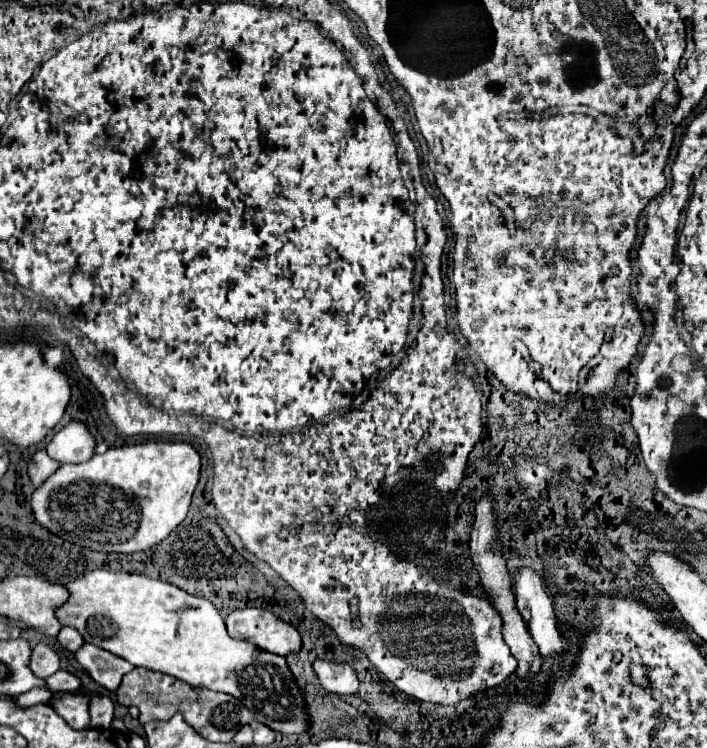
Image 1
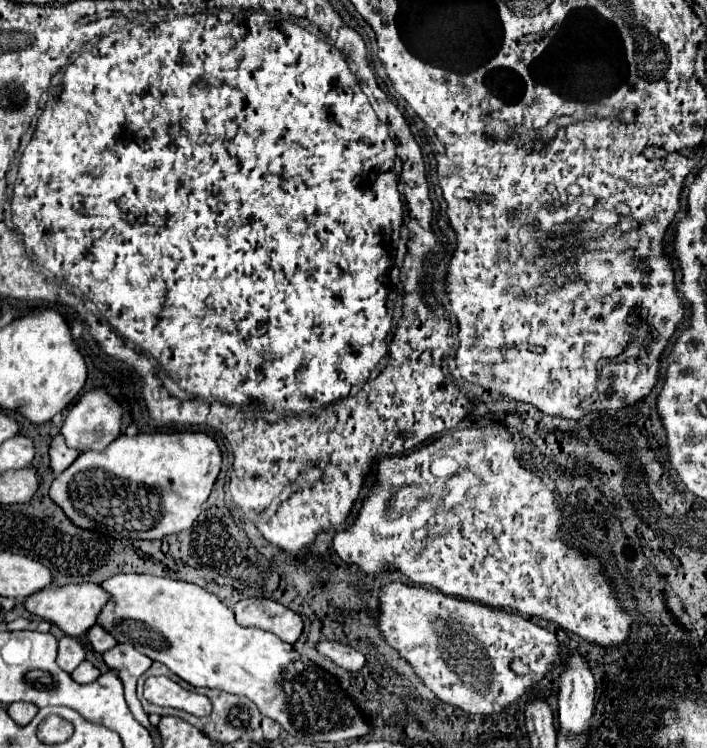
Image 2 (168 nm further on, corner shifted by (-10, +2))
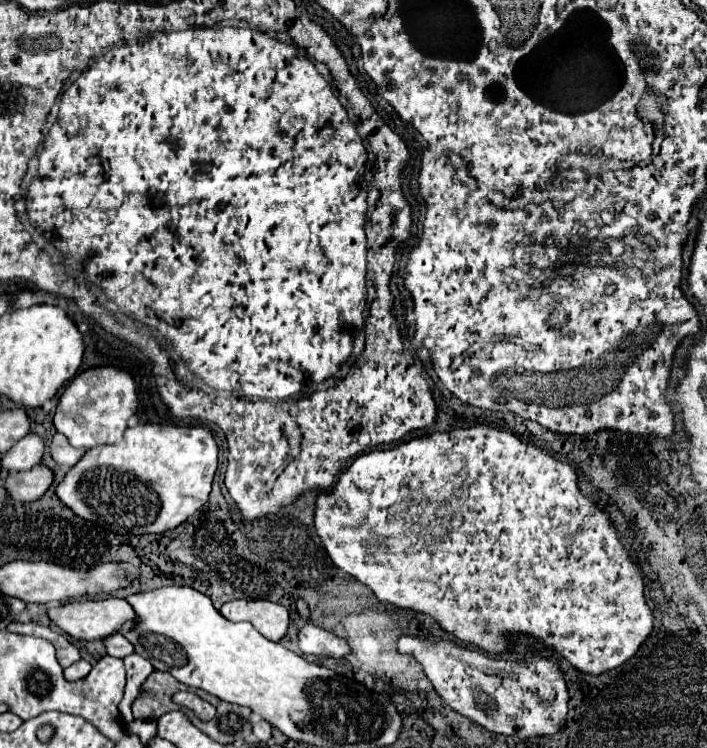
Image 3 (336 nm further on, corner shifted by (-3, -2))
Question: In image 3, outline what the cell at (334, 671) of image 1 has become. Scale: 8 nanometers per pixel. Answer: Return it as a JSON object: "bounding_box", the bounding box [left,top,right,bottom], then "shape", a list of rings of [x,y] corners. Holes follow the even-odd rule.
{"bounding_box":[299,623,351,661],"shape":[[[307,623],[301,631],[299,631],[299,649],[307,655],[323,655],[323,657],[333,657],[337,661],[345,659],[351,649],[347,645],[347,641],[339,639],[337,635],[313,625],[313,623]]]}

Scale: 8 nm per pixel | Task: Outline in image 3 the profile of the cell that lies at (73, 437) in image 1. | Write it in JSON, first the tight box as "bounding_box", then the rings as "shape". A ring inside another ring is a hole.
{"bounding_box":[53,367,137,449],"shape":[[[95,367],[79,373],[65,387],[53,417],[53,425],[69,439],[73,447],[91,449],[113,443],[127,429],[127,423],[137,413],[137,407],[137,387],[129,371],[115,367]]]}

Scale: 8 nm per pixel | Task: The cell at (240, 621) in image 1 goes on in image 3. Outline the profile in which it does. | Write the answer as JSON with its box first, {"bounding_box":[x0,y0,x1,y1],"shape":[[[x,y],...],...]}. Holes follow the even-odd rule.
{"bounding_box":[221,599,289,641],"shape":[[[267,599],[253,601],[229,601],[221,607],[221,613],[229,621],[249,621],[259,633],[271,641],[281,641],[289,629],[289,611],[283,605]]]}

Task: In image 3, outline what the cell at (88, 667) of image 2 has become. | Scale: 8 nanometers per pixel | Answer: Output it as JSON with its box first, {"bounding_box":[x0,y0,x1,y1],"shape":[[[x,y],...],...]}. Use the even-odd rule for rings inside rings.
{"bounding_box":[65,659,91,681],"shape":[[[81,659],[81,661],[73,663],[71,667],[67,667],[67,671],[65,671],[65,679],[67,679],[67,681],[79,681],[79,679],[87,677],[89,671],[91,671],[91,665],[89,665],[85,659]]]}

